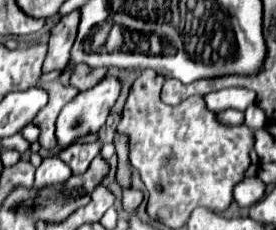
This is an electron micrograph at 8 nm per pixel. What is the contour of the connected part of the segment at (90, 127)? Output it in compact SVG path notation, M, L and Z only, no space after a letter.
M105 76L91 90L79 92L57 118L57 144L61 148L67 148L79 136L99 132L117 96L119 82L113 76Z

